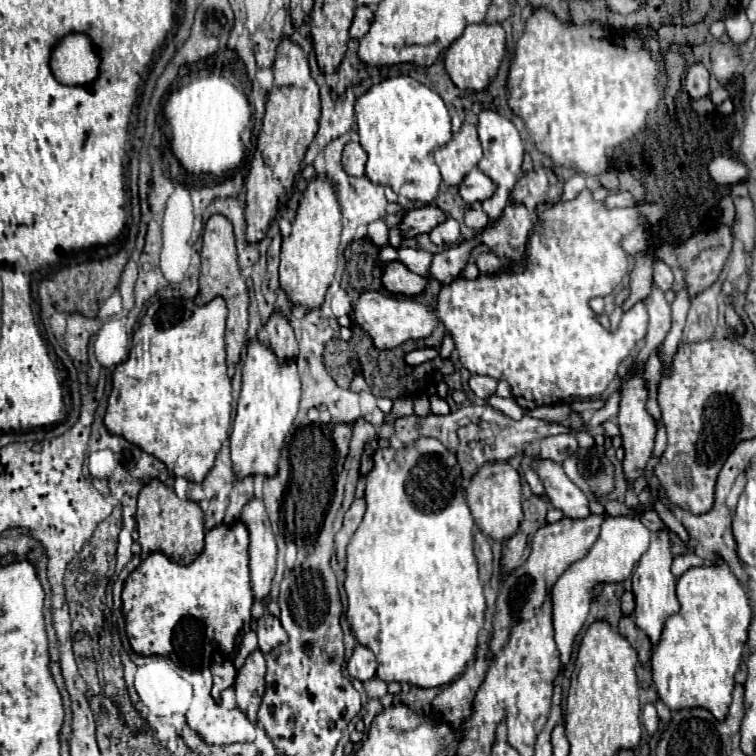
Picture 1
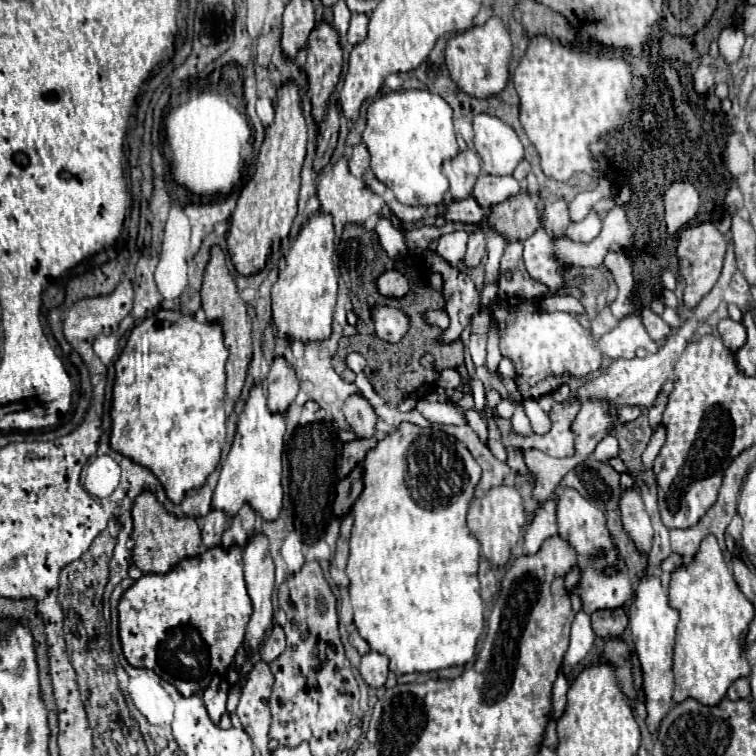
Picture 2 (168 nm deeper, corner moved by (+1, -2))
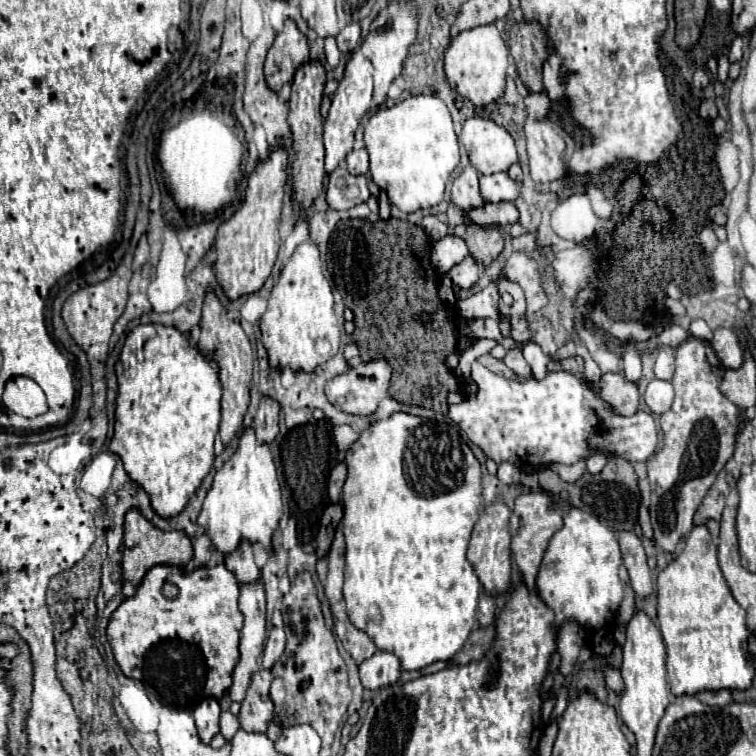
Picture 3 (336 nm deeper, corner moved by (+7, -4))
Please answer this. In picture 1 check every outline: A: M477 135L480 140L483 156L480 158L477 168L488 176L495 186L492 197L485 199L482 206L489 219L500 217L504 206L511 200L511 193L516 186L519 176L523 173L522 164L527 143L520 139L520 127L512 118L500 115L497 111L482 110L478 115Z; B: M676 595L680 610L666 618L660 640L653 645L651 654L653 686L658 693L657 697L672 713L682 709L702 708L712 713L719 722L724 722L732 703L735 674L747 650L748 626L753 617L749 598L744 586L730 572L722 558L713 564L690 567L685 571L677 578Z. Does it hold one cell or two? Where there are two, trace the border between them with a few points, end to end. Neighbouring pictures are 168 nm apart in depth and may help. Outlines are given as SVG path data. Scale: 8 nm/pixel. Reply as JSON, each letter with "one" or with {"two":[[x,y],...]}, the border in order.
{"A":"one","B":"one"}

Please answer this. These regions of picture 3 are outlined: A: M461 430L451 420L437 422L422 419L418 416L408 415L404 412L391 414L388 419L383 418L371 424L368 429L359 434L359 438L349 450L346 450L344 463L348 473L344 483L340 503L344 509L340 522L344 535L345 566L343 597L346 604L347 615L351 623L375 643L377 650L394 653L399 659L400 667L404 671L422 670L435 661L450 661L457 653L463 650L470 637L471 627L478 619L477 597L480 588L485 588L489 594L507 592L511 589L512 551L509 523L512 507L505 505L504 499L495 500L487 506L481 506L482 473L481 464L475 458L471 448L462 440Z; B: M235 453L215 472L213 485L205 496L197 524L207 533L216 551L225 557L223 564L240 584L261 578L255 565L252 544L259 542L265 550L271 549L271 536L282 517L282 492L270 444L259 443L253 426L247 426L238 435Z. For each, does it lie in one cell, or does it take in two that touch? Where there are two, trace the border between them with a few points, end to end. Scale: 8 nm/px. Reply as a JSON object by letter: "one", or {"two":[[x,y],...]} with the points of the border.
{"A":{"two":[[481,506],[478,517],[472,527],[466,551],[466,558],[471,563],[481,586]]},"B":{"two":[[251,544],[244,538],[233,550],[227,552],[224,556]]}}

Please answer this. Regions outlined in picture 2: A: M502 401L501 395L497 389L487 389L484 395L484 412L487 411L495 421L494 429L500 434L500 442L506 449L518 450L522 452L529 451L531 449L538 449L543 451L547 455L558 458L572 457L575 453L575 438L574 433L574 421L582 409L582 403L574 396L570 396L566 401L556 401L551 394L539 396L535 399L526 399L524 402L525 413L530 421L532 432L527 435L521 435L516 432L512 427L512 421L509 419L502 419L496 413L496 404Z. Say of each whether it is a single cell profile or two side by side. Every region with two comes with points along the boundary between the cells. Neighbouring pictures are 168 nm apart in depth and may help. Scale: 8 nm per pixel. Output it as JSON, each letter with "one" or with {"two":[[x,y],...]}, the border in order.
{"A":{"two":[[536,400],[537,404],[547,415],[548,429],[543,433],[532,432]]}}

